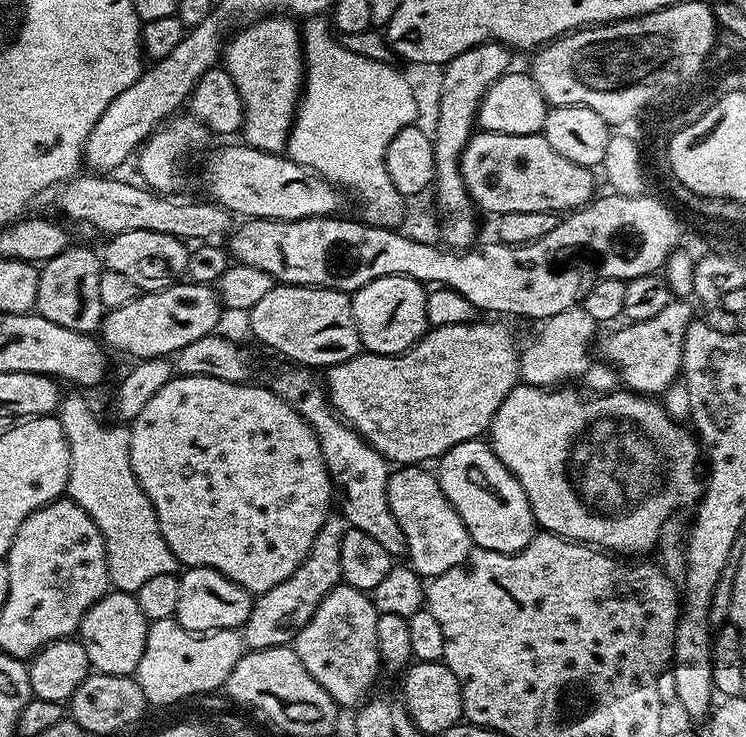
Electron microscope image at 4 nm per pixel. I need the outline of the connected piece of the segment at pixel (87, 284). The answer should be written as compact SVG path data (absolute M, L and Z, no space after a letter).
M76 243L62 250L62 254L43 261L36 278L35 311L42 318L50 318L50 322L58 322L58 326L66 326L66 330L99 333L106 311L98 291L101 271L101 253L97 249L95 252L92 248L83 248Z

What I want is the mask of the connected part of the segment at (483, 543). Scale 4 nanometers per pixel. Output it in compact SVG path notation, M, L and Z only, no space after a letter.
M480 438L462 442L439 457L439 464L442 494L446 494L458 518L462 518L475 547L521 552L532 541L534 521L526 490L522 490L515 474L496 457L491 443Z

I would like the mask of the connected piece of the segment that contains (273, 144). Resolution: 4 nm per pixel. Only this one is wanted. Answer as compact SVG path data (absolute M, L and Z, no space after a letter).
M273 14L243 25L225 43L222 66L242 98L243 143L263 152L283 153L290 144L292 124L296 121L304 86L301 25L288 14Z

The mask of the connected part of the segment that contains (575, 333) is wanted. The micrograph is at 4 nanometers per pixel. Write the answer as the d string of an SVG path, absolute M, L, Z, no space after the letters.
M577 306L552 315L539 328L541 330L534 342L528 348L525 347L520 355L519 381L540 387L555 387L571 381L568 380L570 378L581 379L592 361L587 356L588 346L594 338L598 321L584 307Z

